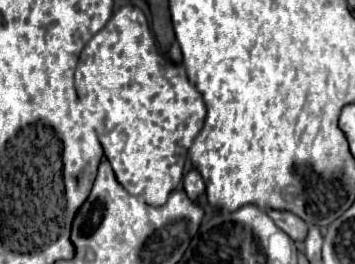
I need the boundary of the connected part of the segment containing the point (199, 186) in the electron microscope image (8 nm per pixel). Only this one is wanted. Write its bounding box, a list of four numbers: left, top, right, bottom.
[183,170,205,200]

